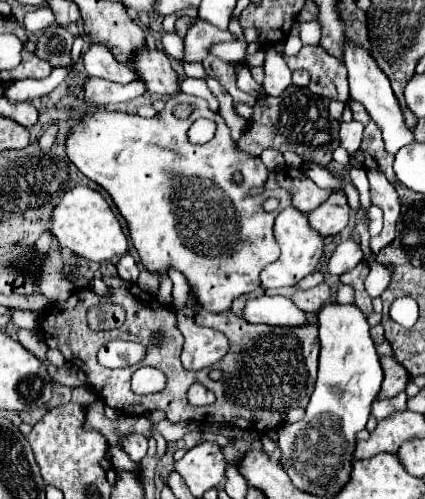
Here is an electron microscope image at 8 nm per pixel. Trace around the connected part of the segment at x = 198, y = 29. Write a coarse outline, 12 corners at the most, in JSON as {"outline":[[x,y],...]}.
{"outline":[[203,18],[189,24],[185,60],[201,62],[215,42],[233,40]]}

